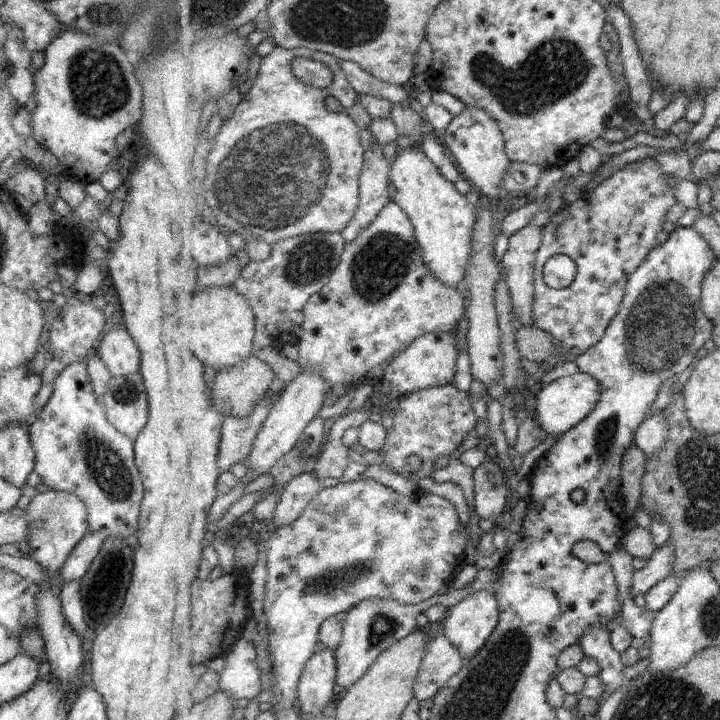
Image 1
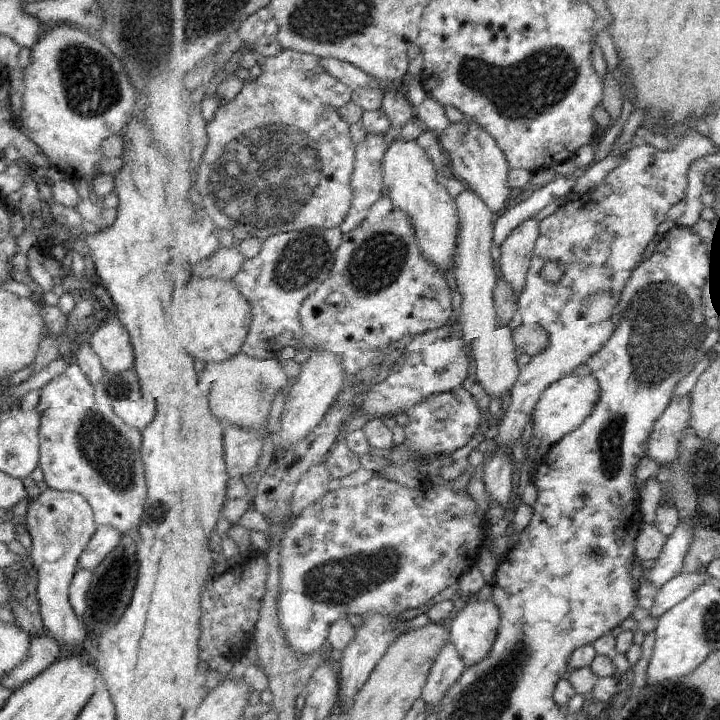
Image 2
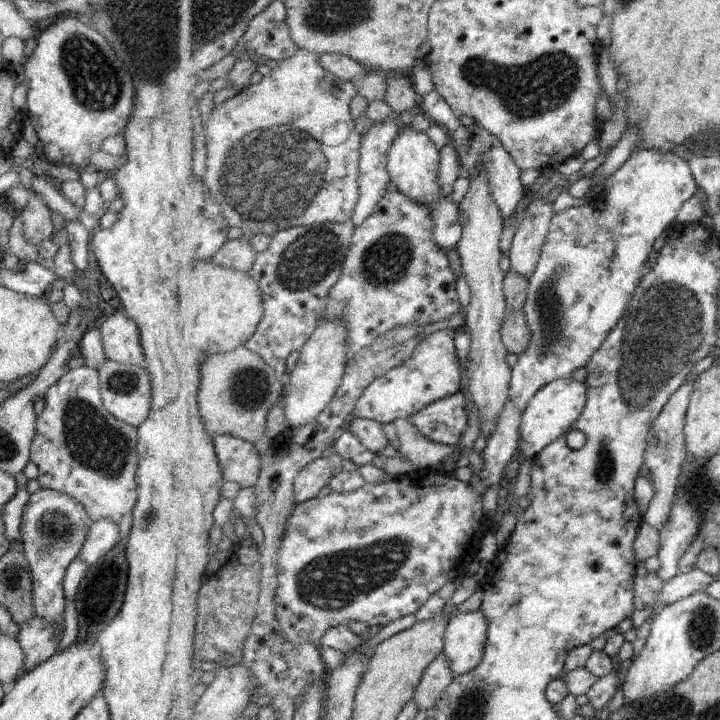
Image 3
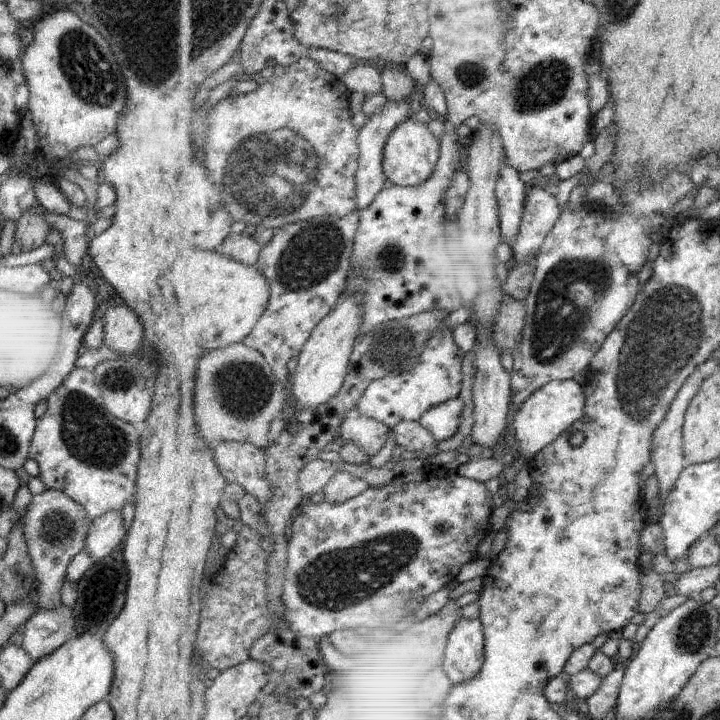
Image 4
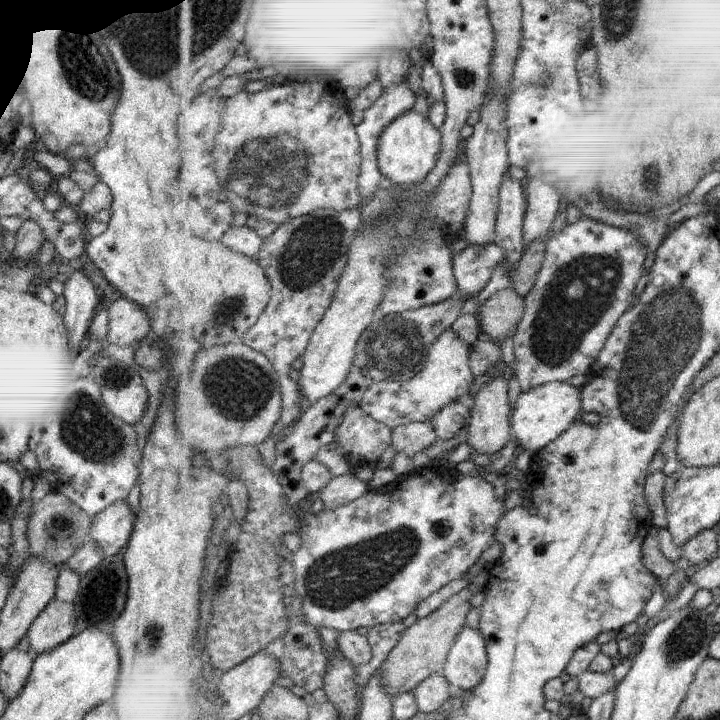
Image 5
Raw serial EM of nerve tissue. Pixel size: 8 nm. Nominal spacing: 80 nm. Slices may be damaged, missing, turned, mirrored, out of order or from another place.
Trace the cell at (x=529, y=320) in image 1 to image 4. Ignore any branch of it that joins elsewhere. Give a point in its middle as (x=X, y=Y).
(x=542, y=211)

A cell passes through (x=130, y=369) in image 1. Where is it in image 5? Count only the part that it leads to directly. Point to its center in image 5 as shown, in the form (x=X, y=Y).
(x=127, y=324)

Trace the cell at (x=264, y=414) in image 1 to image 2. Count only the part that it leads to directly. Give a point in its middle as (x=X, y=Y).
(x=243, y=449)

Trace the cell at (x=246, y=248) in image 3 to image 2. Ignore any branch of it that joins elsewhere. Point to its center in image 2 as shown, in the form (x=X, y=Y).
(x=226, y=262)

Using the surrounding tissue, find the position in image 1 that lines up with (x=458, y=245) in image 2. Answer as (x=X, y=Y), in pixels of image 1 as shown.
(x=465, y=244)

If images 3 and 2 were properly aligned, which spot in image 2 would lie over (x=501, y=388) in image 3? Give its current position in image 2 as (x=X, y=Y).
(x=508, y=387)

